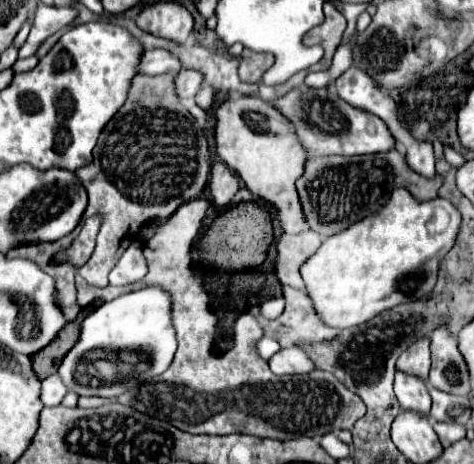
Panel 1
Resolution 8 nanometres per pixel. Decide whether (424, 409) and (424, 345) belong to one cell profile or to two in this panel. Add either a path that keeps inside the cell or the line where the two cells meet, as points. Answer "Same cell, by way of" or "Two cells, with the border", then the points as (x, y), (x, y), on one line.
Two cells, with the border (397, 371), (402, 371), (403, 373), (408, 373), (409, 375), (415, 375), (416, 378), (422, 379), (425, 383), (427, 383)

